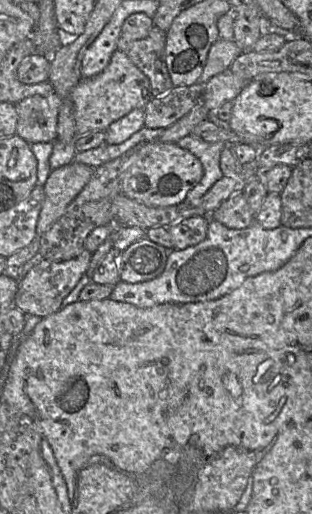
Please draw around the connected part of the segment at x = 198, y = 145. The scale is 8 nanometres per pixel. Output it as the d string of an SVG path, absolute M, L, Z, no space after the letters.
M191 134L181 138L176 143L179 147L195 155L203 166L204 174L202 179L187 193L182 203L196 202L224 176L220 168L220 156L227 144L225 142L206 142Z

